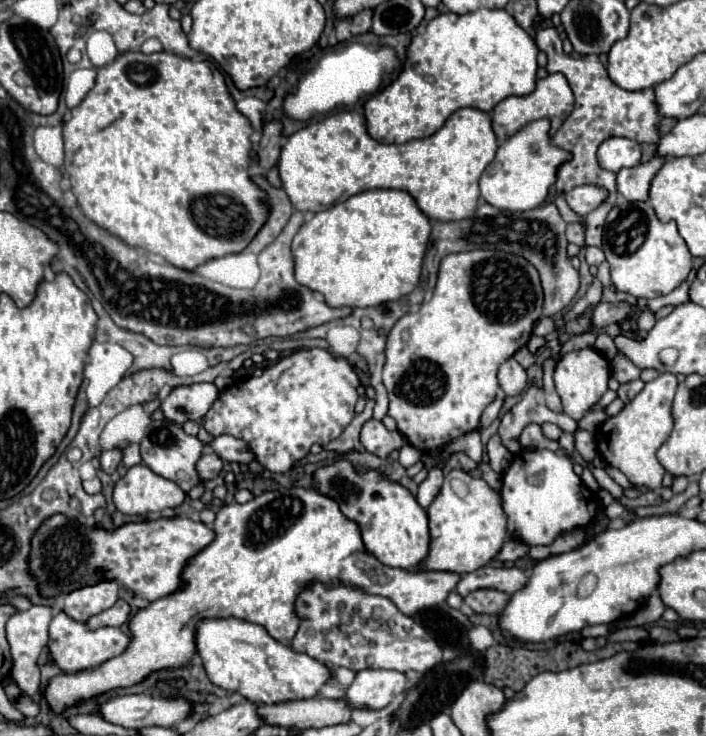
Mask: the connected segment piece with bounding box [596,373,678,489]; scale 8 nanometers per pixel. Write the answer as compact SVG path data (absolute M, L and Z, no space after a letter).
M672 373L658 375L654 381L646 383L640 395L636 395L628 405L624 405L624 409L618 415L608 417L604 425L596 429L598 435L596 441L604 461L620 469L636 489L644 489L644 487L658 489L666 473L656 459L656 451L670 437L672 431L670 407L672 407L676 387L678 387L676 375Z

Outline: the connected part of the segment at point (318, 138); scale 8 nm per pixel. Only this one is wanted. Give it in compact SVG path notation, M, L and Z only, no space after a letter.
M470 107L458 109L446 119L442 129L438 129L434 135L424 139L414 139L402 145L384 145L374 141L366 133L362 115L354 111L342 111L336 115L328 115L324 121L310 123L304 129L290 135L288 143L282 147L278 171L290 203L302 213L326 211L334 203L346 201L348 197L362 193L366 189L398 189L398 191L406 191L428 219L460 221L474 215L474 209L480 197L478 179L484 173L484 169L492 163L496 149L498 149L498 141L490 125L490 115L480 109L470 109Z

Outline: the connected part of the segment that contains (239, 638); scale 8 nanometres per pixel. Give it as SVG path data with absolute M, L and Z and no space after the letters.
M236 617L200 621L196 627L196 647L208 679L214 685L226 691L236 691L256 705L312 699L332 677L324 663L306 653L292 651L288 645L272 639L264 627Z

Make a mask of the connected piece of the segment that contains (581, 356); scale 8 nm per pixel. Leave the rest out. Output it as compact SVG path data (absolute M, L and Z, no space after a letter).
M580 349L580 351L572 351L566 353L554 371L554 383L556 383L556 391L562 399L564 405L564 413L570 415L572 419L580 419L588 413L588 409L604 395L604 391L608 389L608 377L610 377L610 365L608 361L594 349Z

